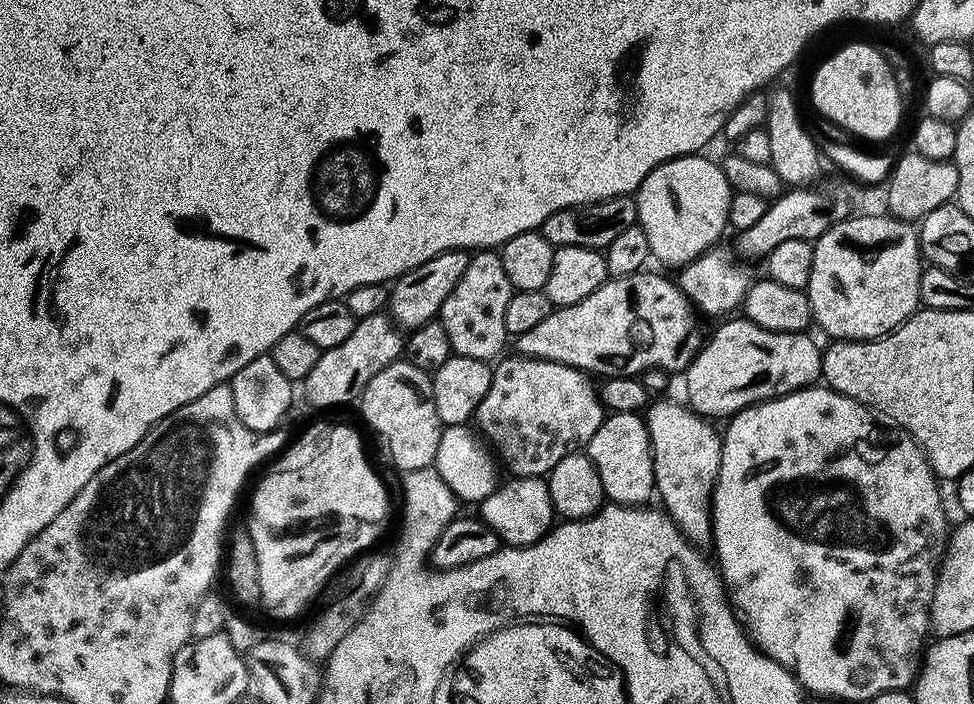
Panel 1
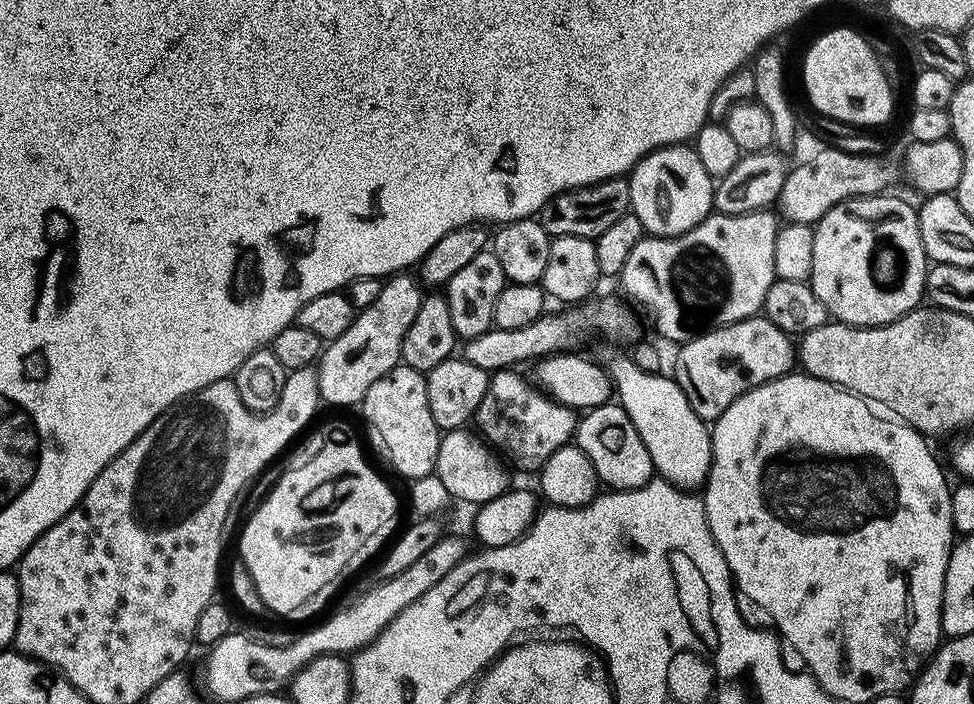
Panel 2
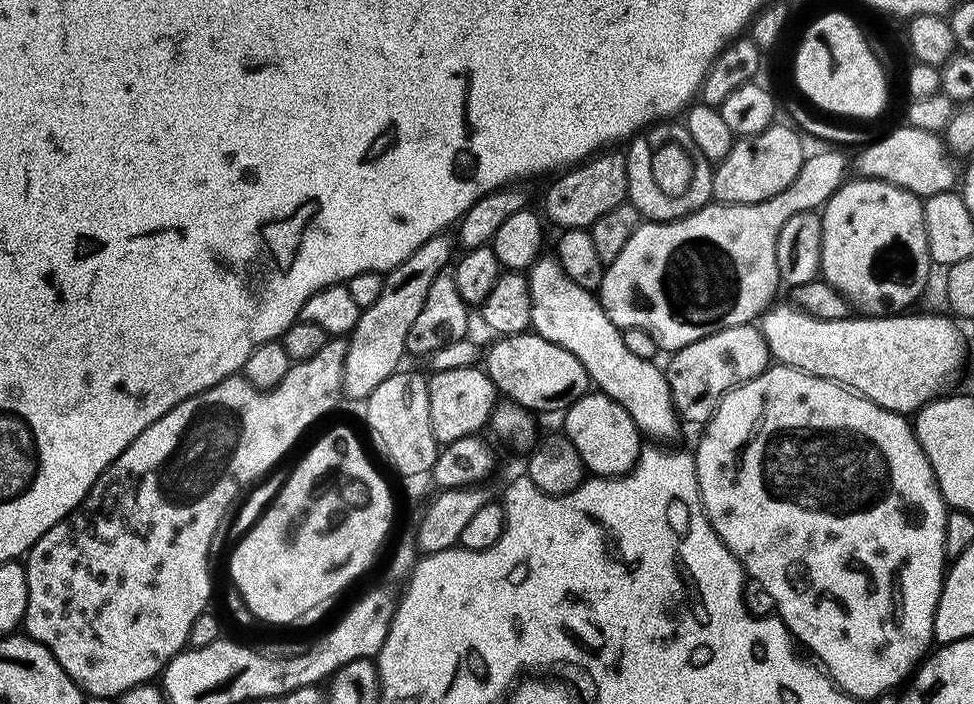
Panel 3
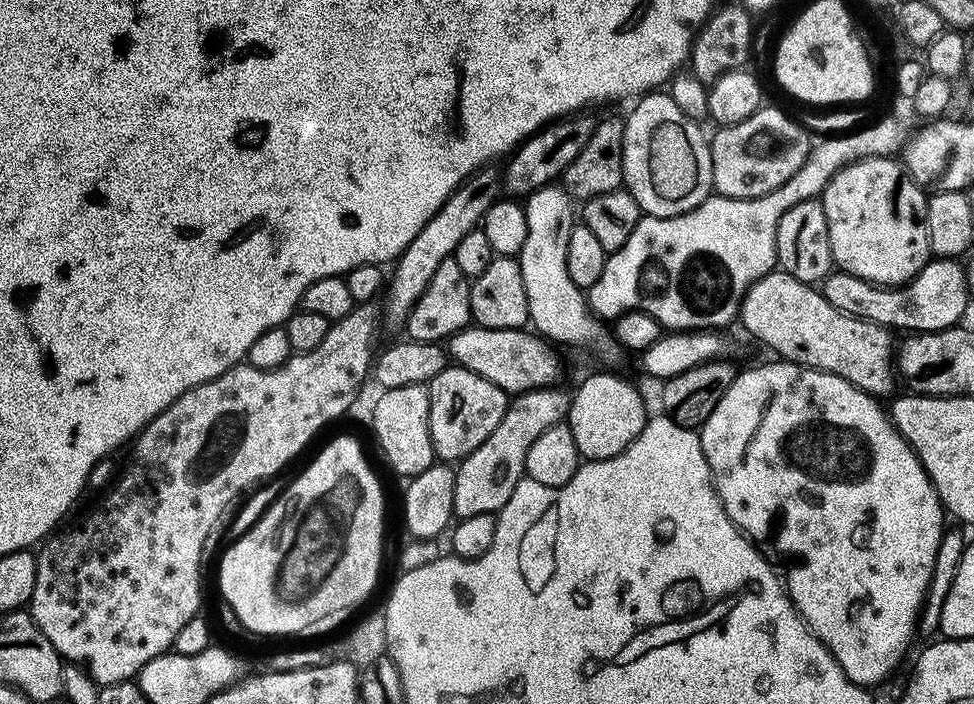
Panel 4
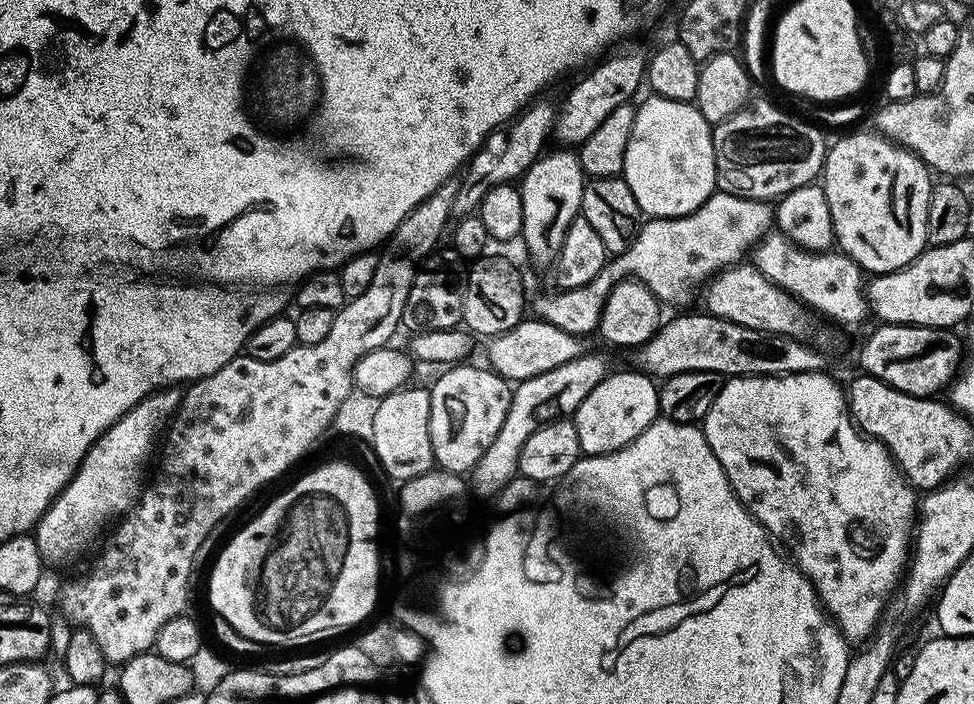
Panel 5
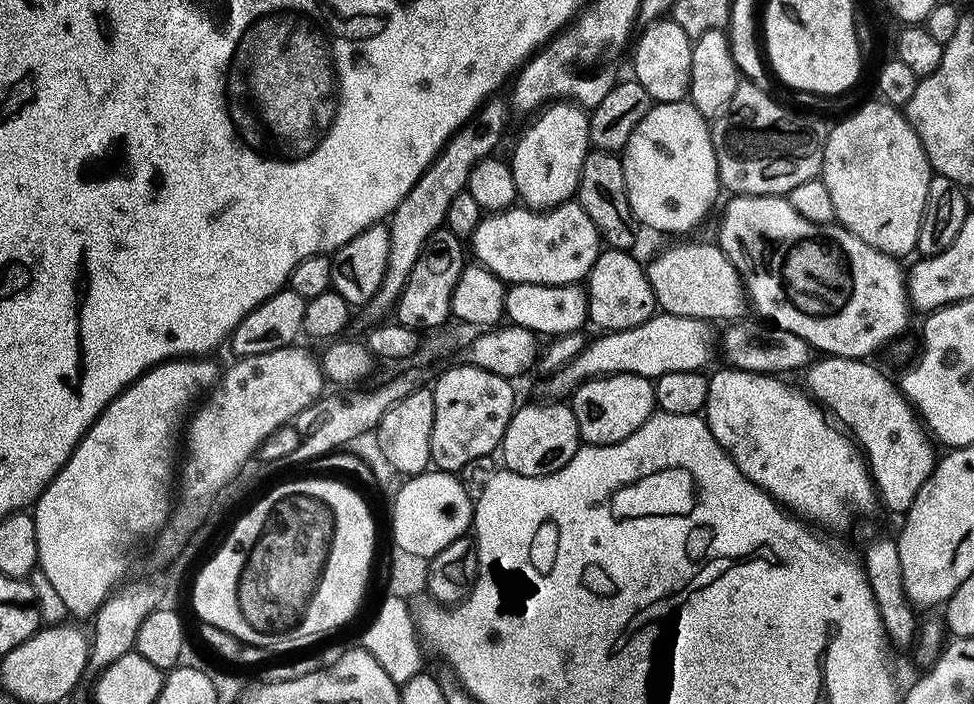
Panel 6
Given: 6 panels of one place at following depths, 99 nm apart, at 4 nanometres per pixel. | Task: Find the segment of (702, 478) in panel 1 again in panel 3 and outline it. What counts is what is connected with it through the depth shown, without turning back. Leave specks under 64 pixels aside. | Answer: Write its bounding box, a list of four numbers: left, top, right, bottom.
[526,258,682,442]

